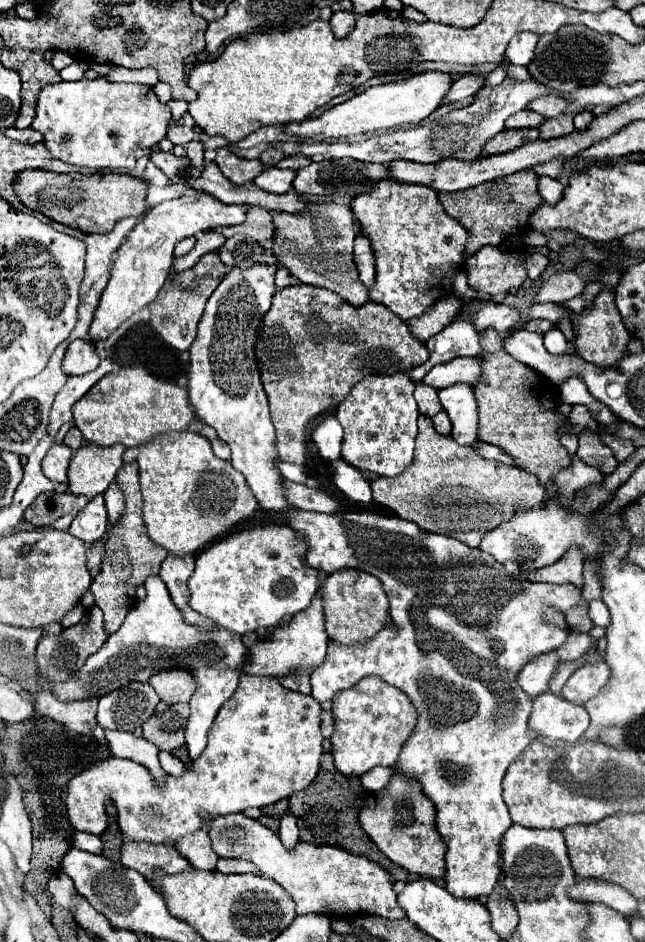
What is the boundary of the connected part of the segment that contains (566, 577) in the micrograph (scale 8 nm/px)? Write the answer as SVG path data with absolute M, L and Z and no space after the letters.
M571 549L559 563L527 573L529 581L545 581L545 583L573 583L575 587L583 587L583 553L579 549Z

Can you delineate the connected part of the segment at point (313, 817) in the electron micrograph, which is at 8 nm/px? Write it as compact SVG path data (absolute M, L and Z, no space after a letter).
M325 753L321 759L321 767L319 767L319 775L313 779L311 787L295 793L289 797L289 813L297 817L297 827L299 827L299 835L305 843L313 843L313 845L333 845L333 847L341 847L347 849L353 855L363 855L369 861L375 861L377 865L381 865L383 869L389 871L393 883L395 881L405 881L409 873L391 863L377 847L375 843L369 839L369 835L361 829L359 825L359 811L361 805L365 805L365 789L359 783L359 777L345 777L341 775L335 765L333 765L333 757L331 753Z

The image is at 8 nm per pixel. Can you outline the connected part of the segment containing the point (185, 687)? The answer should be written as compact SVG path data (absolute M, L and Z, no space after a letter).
M173 667L151 675L149 685L165 703L189 703L195 691L195 679L185 667Z

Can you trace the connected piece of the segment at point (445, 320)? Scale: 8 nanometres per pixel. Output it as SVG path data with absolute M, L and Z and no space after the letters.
M455 295L443 297L443 299L435 301L431 307L427 307L425 315L409 319L407 327L417 341L427 343L433 335L437 335L441 329L445 329L453 321L459 307L461 307L459 297L455 297Z

